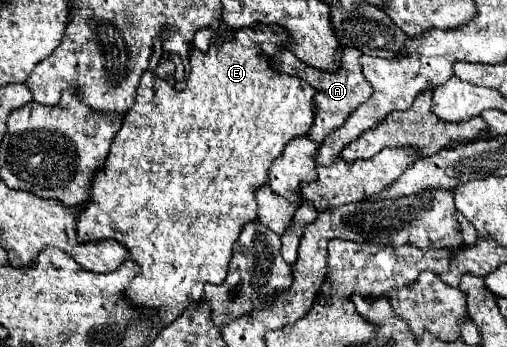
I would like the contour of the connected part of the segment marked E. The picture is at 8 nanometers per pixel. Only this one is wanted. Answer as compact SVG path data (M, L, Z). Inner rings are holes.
M259 26L255 30L253 28L235 30L233 40L223 42L223 44L219 42L217 46L211 46L211 50L207 54L193 48L193 52L191 52L191 72L187 76L185 92L173 92L171 86L161 86L163 80L149 76L151 70L147 70L143 74L143 80L141 80L139 88L137 88L135 104L125 114L121 130L113 136L109 156L107 156L103 168L97 172L95 180L91 182L87 208L83 212L79 212L79 216L77 216L77 240L79 242L99 242L99 240L111 240L113 238L115 242L119 242L119 244L123 244L127 248L129 258L139 264L139 272L131 280L131 284L127 286L127 292L125 292L127 298L125 300L129 304L145 310L151 316L151 322L153 322L155 328L163 328L163 326L171 324L173 320L177 320L187 310L189 304L201 300L205 284L221 284L225 280L227 268L229 268L229 262L231 262L231 256L233 256L233 244L239 240L239 234L241 234L243 226L257 218L255 188L267 184L269 166L271 166L271 162L275 158L279 158L283 154L283 148L287 146L287 142L291 142L295 136L305 136L309 132L311 124L313 124L315 88L305 84L301 78L285 76L285 74L275 72L271 68L271 64L269 64L267 56L275 54L277 50L283 50L285 40L287 40L287 34L283 32L283 28L279 28L279 26L269 26L269 28ZM259 50L263 50L267 54L259 56Z

